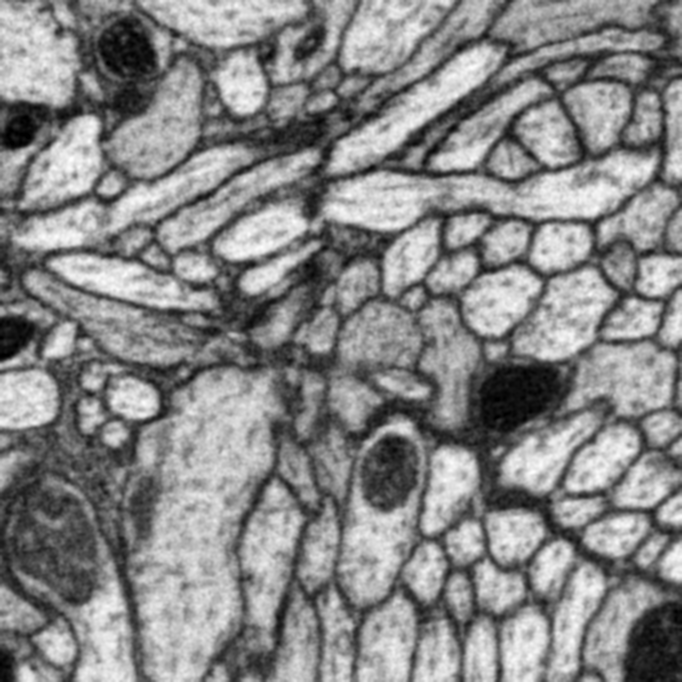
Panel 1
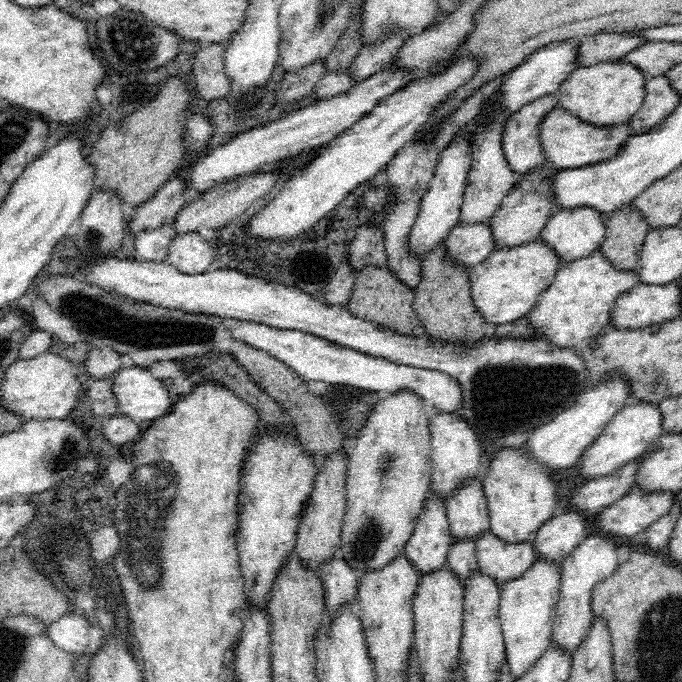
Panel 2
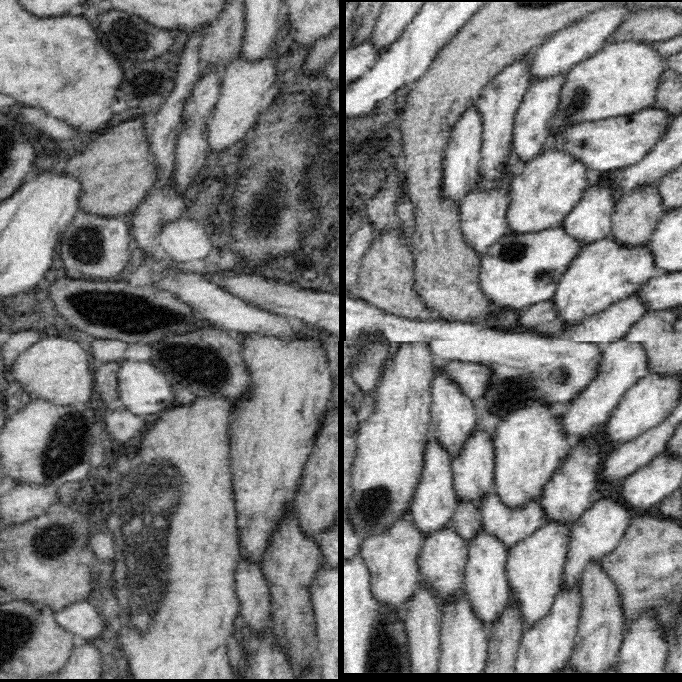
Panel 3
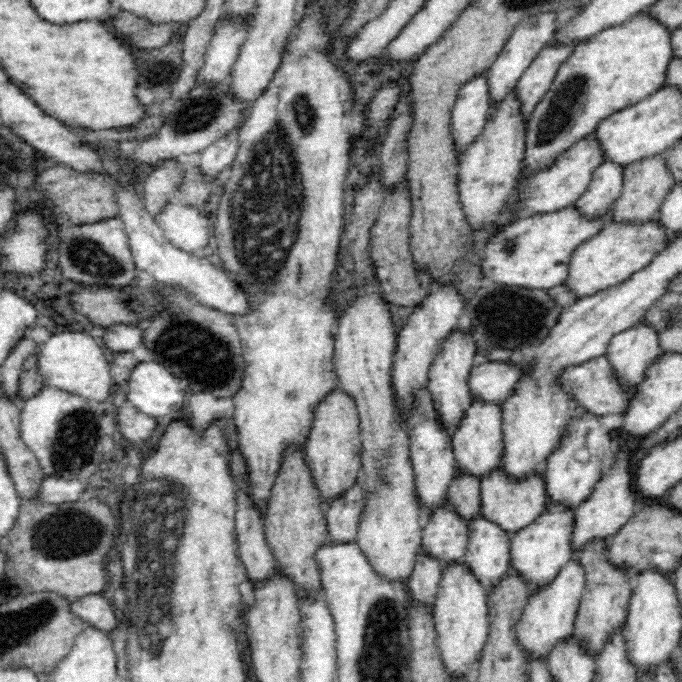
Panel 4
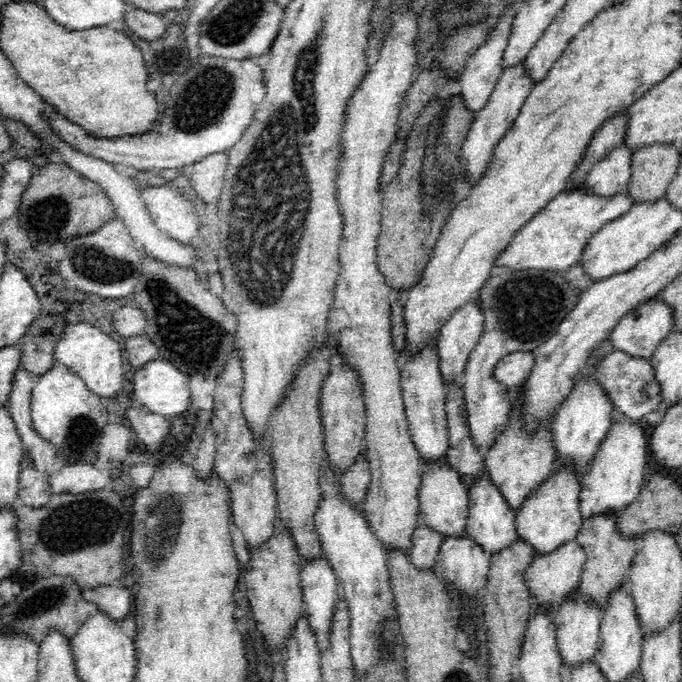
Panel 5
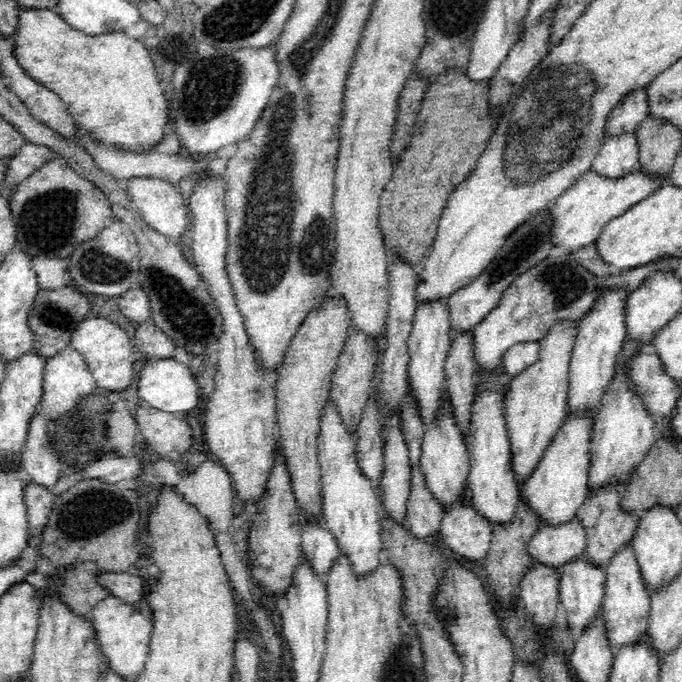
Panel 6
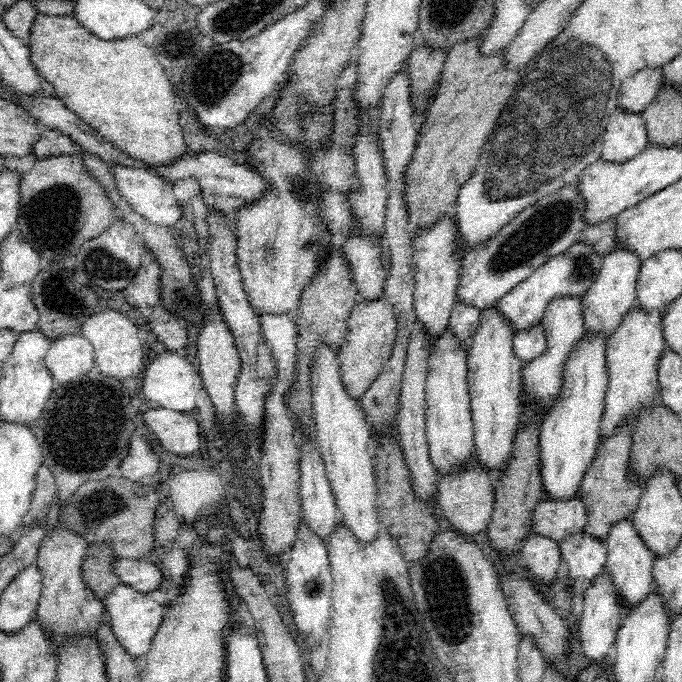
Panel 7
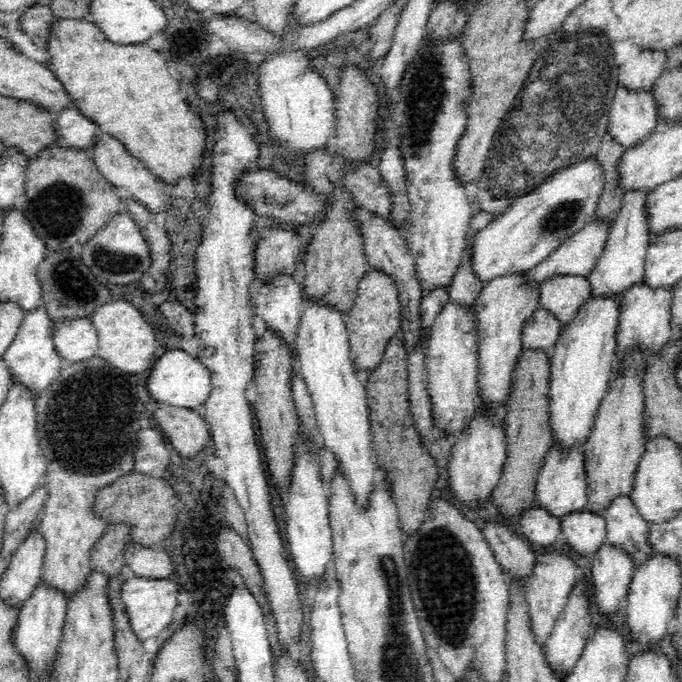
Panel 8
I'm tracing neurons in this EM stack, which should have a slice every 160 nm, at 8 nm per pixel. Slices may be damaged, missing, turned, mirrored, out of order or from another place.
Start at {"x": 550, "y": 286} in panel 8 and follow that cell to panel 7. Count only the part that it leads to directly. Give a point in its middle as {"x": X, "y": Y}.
{"x": 563, "y": 317}

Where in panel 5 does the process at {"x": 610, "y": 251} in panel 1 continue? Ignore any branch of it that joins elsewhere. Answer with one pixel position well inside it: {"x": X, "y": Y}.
{"x": 654, "y": 167}

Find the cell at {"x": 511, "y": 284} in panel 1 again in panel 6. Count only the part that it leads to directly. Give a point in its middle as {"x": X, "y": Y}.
{"x": 579, "y": 215}

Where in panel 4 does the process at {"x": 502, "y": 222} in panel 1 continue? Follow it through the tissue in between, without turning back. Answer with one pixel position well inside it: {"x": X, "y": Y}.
{"x": 565, "y": 184}

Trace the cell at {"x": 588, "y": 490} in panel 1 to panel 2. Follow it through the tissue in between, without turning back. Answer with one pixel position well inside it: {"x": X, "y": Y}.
{"x": 632, "y": 432}

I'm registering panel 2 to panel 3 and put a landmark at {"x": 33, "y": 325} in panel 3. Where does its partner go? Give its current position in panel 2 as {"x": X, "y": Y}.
{"x": 36, "y": 326}

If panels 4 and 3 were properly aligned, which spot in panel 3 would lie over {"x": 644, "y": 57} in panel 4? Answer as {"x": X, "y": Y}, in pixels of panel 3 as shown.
{"x": 648, "y": 59}

